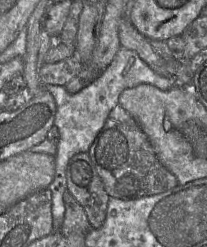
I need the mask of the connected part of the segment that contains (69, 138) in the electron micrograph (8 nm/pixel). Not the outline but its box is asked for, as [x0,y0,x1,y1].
[43,46,174,231]

